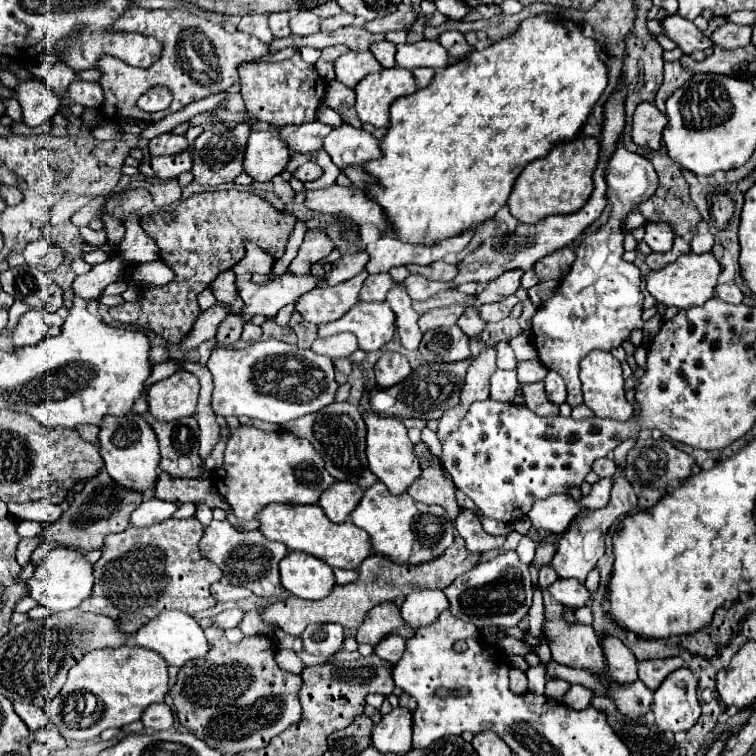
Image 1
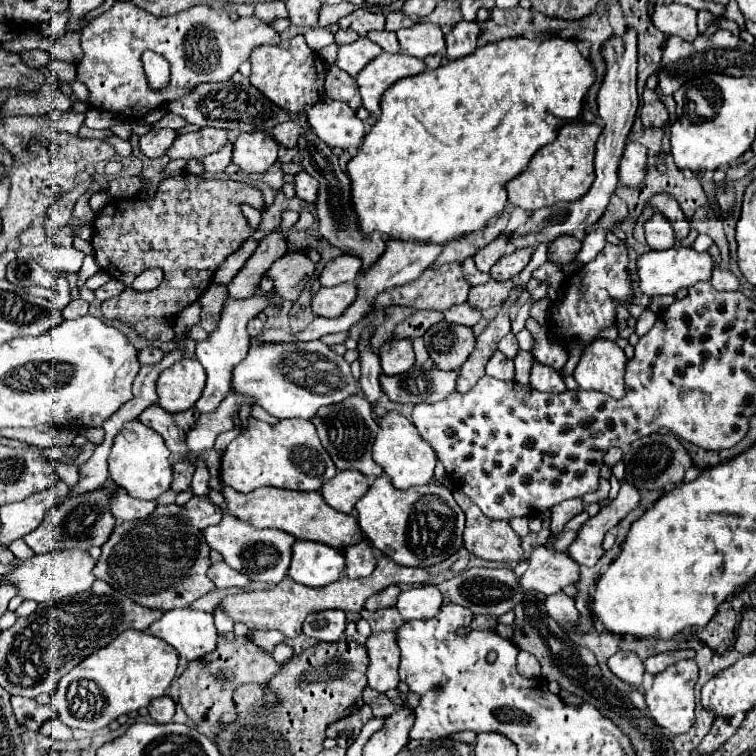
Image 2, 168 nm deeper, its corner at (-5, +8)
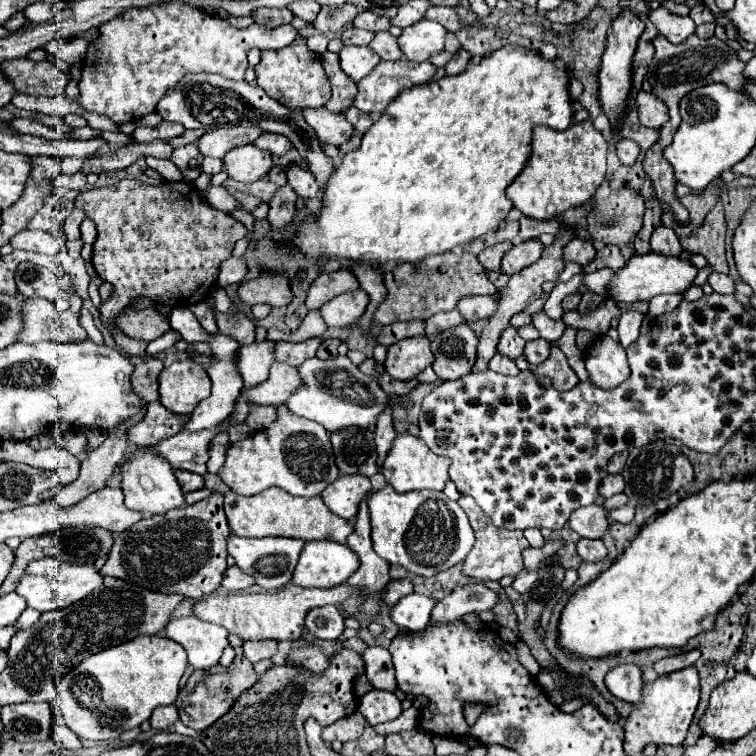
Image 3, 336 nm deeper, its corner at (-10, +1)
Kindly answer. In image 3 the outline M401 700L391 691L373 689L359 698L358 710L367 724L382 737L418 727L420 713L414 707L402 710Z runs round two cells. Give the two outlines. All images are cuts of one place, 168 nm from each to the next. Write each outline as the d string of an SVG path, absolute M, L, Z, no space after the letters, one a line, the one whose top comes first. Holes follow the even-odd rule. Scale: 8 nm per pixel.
M373 689L359 698L358 710L370 726L392 722L401 715L401 700L391 691Z
M414 707L402 710L401 715L392 719L392 722L379 723L374 726L374 731L382 737L387 737L390 734L396 734L405 731L412 731L418 727L420 713Z

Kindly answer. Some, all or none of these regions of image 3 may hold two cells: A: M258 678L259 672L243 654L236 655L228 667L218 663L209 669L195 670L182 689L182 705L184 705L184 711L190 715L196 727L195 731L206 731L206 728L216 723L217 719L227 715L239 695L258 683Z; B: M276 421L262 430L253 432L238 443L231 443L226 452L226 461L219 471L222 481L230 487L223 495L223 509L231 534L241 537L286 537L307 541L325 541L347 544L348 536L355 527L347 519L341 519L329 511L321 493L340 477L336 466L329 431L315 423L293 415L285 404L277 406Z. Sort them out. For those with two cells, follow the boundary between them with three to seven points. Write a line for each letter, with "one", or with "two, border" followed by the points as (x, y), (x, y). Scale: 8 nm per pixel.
A: one
B: two, border (230, 490), (250, 495), (259, 493), (269, 486), (277, 486), (294, 495), (320, 496)

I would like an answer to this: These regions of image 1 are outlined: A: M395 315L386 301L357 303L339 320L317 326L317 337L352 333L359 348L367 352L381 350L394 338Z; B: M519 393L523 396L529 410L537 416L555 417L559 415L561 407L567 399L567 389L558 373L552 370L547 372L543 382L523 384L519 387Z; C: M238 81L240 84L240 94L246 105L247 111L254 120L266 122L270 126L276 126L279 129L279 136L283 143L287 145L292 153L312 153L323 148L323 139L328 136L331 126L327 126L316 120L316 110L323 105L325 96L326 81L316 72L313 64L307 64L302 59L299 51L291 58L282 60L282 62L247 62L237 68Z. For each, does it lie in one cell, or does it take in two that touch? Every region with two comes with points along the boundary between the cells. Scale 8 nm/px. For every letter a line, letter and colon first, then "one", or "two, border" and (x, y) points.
A: one
B: two, border (543, 382), (547, 398), (559, 406)
C: two, border (315, 120), (313, 119), (305, 123), (287, 124), (278, 128)

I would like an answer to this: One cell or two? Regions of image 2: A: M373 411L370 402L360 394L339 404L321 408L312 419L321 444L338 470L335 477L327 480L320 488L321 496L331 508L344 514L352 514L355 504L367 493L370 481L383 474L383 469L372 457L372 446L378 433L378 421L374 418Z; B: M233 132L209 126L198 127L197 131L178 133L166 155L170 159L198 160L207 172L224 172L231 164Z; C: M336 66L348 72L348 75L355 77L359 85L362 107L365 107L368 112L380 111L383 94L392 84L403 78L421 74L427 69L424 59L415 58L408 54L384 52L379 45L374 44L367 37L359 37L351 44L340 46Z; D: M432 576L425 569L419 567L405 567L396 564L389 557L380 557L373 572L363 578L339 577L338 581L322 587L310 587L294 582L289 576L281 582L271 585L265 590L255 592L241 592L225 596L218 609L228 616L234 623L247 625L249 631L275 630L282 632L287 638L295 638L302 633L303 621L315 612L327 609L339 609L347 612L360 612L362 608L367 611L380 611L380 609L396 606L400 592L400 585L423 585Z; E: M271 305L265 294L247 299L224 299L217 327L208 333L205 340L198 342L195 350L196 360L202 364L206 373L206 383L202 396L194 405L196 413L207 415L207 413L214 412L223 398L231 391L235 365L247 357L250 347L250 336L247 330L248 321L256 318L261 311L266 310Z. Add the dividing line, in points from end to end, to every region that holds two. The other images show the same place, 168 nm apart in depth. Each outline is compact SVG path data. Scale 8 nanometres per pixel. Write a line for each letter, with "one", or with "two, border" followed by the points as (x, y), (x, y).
A: two, border (338, 471), (354, 469), (361, 471), (370, 480)
B: two, border (231, 140), (216, 151), (209, 153), (202, 161)
C: two, border (383, 52), (379, 53), (354, 76)
D: two, border (399, 585), (387, 585), (380, 591), (377, 591), (364, 602), (364, 607)
E: one

